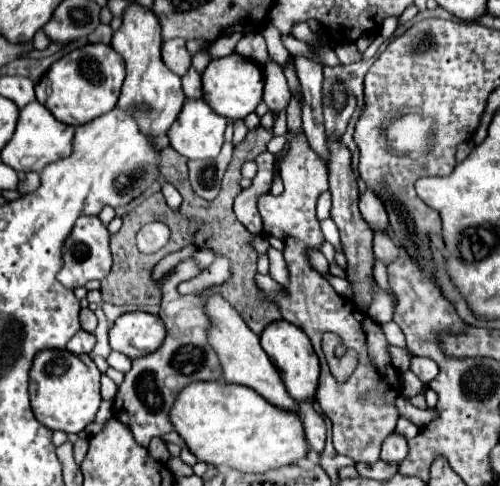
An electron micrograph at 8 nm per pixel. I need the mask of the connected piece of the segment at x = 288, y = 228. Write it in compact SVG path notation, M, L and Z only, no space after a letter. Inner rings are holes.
M286 131L288 155L280 163L280 177L284 181L284 193L280 197L262 195L258 199L258 209L264 219L264 233L274 235L284 241L284 259L288 265L290 279L282 285L282 293L260 293L264 299L274 301L282 313L282 319L300 327L312 341L316 355L320 357L320 387L316 401L320 403L324 415L332 421L334 449L354 461L376 463L380 459L380 447L384 439L394 431L398 421L396 399L400 397L400 375L392 367L388 341L382 327L374 323L368 315L352 307L350 301L340 297L328 281L310 267L306 251L310 247L320 247L324 235L316 219L316 199L328 189L328 169L326 163L312 151L304 133ZM324 331L332 331L340 337L338 349L354 349L358 353L358 367L348 377L348 381L338 383L322 355L320 339ZM394 399L394 401L392 401Z

